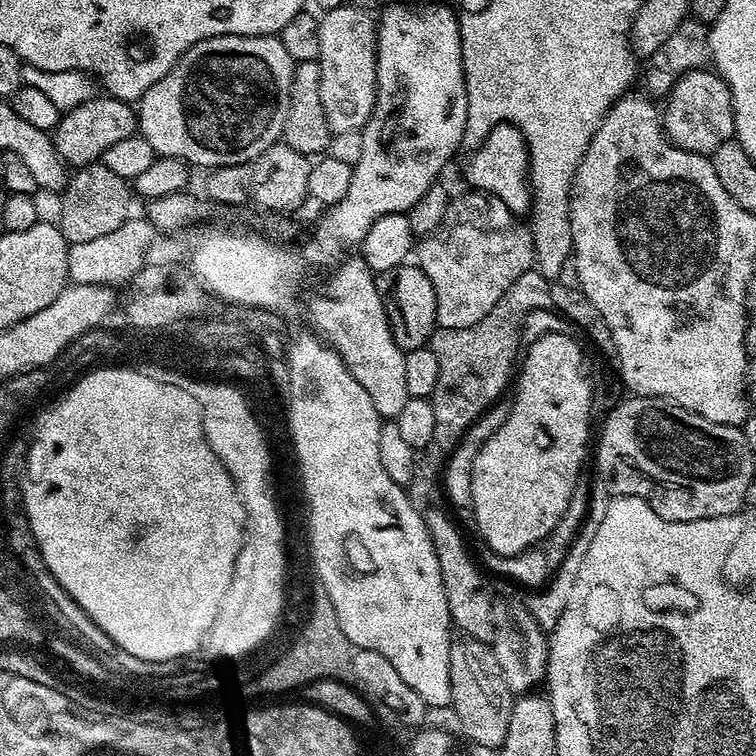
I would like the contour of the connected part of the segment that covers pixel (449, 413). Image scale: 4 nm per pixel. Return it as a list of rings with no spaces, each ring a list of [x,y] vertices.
[[[538,271],[527,272],[498,298],[494,310],[482,318],[482,322],[474,322],[474,326],[465,328],[442,328],[437,327],[432,334],[430,346],[434,350],[434,358],[438,358],[438,386],[434,386],[434,394],[431,396],[434,406],[434,438],[433,445],[441,448],[444,454],[453,452],[466,430],[479,416],[484,413],[490,405],[501,399],[504,387],[509,387],[514,376],[514,365],[518,360],[520,350],[520,327],[530,314],[539,308],[551,309],[552,299],[550,298],[550,281]]]

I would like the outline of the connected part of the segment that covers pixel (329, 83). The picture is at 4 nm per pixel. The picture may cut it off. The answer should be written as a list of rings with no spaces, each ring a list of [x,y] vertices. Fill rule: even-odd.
[[[342,2],[336,8],[327,9],[319,17],[318,54],[322,70],[322,94],[320,105],[324,123],[333,134],[338,132],[359,132],[364,123],[372,117],[376,101],[376,29],[377,21],[372,20],[363,8],[353,8],[351,3]]]

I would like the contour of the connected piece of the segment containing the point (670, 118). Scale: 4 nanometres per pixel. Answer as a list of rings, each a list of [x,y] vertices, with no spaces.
[[[698,67],[693,72],[682,74],[682,78],[678,78],[662,104],[664,135],[677,148],[697,152],[699,156],[708,156],[718,150],[722,142],[733,139],[736,134],[732,95],[726,82],[715,71],[704,71],[703,67]]]

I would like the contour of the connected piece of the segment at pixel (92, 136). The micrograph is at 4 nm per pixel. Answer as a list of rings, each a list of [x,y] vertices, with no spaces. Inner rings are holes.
[[[97,94],[63,113],[51,137],[65,165],[77,169],[97,163],[104,152],[114,146],[114,142],[122,142],[122,138],[130,138],[137,135],[137,132],[138,112],[129,101],[107,94]]]

